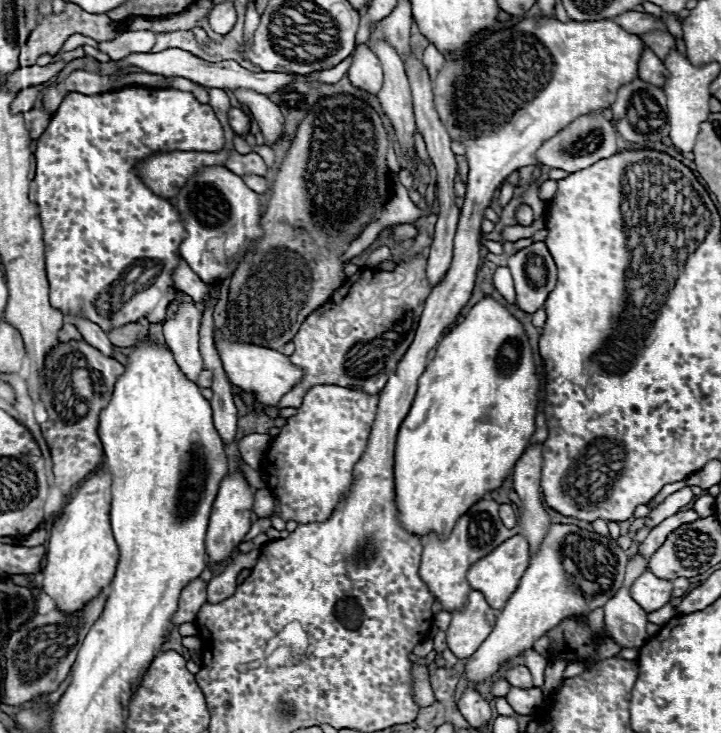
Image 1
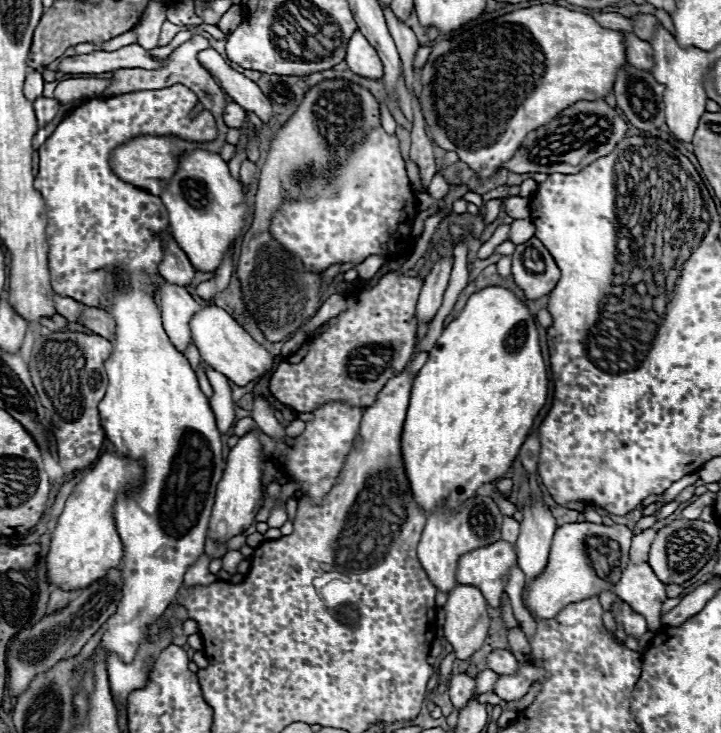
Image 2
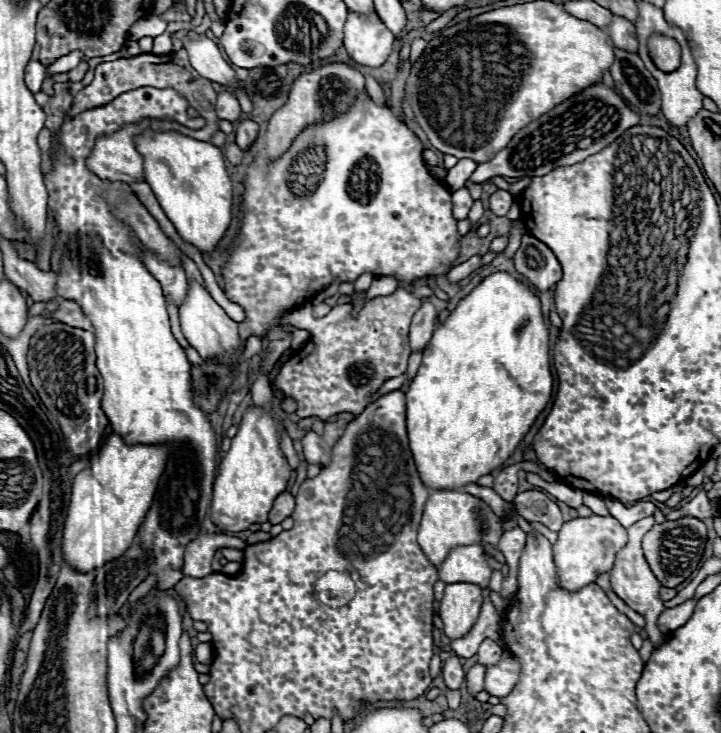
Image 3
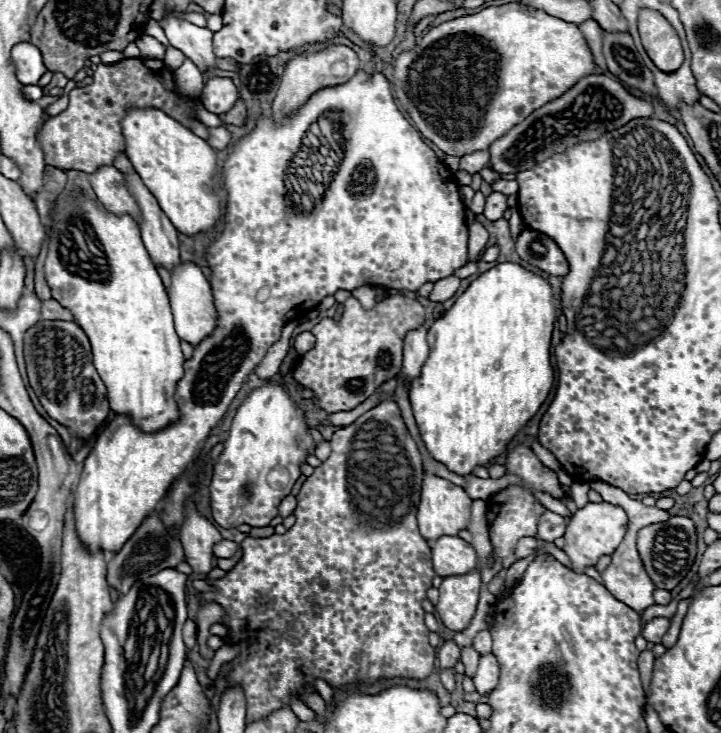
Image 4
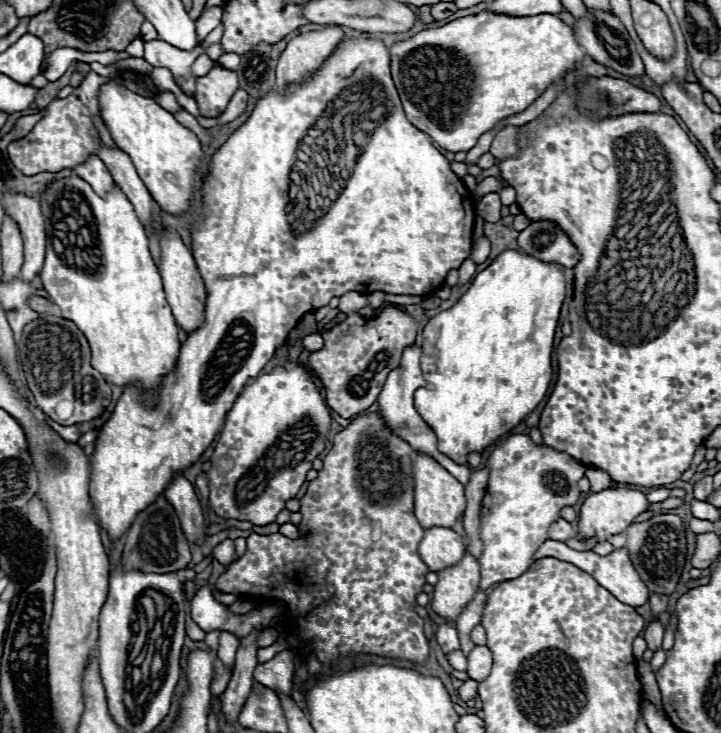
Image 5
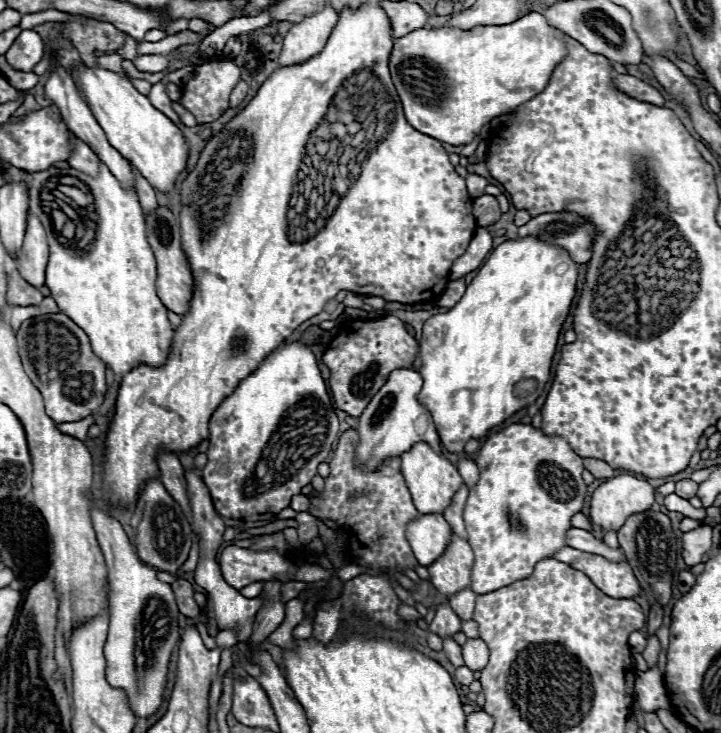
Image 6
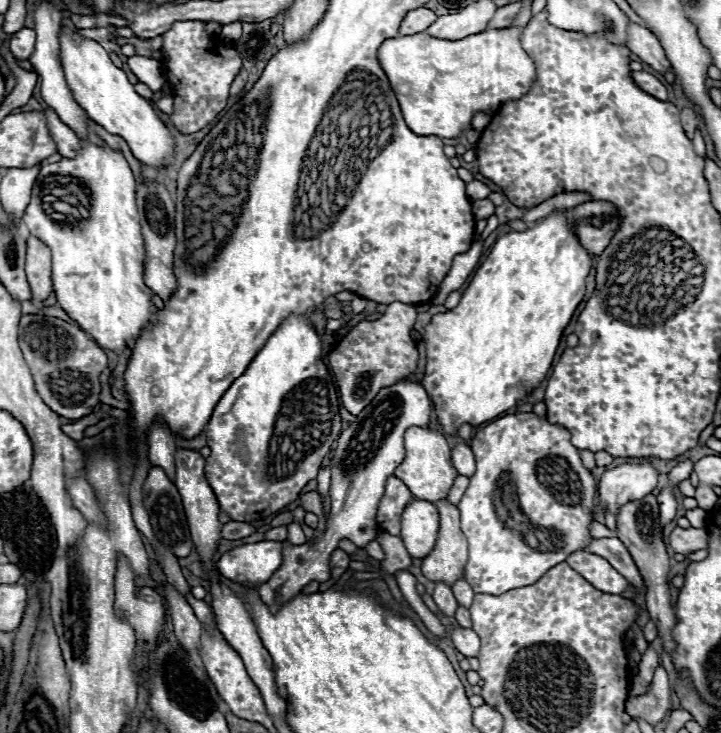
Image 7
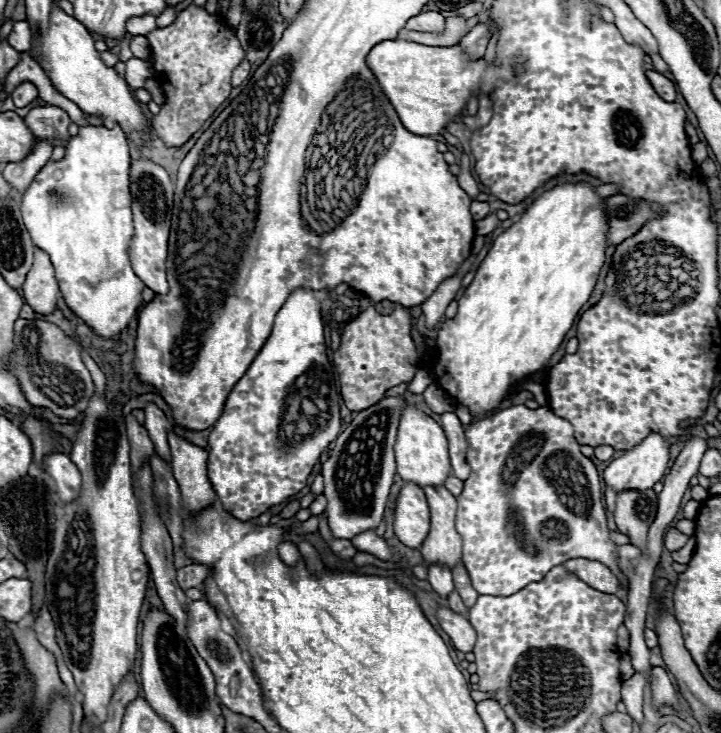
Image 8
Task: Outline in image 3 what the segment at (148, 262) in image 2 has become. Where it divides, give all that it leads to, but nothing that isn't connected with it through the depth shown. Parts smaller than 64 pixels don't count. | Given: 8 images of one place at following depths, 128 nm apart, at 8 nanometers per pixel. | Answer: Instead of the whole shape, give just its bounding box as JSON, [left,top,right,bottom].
[44,88,206,270]

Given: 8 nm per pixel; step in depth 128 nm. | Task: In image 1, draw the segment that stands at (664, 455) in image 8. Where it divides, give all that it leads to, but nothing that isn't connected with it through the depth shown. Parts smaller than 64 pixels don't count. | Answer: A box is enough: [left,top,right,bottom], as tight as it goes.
[466,524,628,682]

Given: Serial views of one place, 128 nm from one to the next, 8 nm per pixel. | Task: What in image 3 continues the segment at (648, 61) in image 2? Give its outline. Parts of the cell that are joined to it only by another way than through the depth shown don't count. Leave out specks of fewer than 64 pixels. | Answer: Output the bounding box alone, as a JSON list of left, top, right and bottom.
[606,16,638,52]

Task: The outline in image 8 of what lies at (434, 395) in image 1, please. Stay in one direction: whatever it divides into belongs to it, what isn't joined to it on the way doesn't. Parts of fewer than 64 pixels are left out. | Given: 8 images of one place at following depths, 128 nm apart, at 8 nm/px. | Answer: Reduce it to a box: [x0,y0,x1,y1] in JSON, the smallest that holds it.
[434,182,608,416]

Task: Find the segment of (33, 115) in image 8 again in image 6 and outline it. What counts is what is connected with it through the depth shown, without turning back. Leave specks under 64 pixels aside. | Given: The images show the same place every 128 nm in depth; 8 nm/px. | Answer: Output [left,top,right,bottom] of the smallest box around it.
[68,136,98,174]

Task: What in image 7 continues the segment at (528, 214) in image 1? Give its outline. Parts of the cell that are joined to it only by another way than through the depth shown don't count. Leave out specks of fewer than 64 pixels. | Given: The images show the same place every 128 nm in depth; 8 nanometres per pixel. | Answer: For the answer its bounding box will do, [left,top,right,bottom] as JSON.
[472,198,494,220]

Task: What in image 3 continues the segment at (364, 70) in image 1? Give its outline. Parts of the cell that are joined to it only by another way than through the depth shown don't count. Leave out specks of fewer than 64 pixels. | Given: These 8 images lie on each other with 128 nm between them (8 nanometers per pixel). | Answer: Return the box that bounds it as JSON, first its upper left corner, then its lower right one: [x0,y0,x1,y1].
[344,12,394,66]

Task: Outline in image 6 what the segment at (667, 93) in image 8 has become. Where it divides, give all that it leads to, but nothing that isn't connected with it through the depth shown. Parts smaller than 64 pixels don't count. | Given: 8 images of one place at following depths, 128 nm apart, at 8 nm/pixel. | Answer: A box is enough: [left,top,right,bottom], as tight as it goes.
[614,74,664,106]

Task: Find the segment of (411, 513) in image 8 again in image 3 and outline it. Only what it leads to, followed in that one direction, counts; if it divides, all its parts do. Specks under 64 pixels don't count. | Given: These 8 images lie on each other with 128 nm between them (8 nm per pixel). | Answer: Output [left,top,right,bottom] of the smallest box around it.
[440,546,492,588]

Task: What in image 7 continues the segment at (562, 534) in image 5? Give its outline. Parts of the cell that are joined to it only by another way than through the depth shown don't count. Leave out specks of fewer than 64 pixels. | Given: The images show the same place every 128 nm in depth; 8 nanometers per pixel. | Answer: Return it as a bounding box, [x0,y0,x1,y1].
[588,538,644,590]

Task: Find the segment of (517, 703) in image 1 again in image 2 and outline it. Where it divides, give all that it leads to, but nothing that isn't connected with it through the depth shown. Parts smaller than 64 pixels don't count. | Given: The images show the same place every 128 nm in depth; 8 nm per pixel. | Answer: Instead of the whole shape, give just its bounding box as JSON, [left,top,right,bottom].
[494,662,546,702]

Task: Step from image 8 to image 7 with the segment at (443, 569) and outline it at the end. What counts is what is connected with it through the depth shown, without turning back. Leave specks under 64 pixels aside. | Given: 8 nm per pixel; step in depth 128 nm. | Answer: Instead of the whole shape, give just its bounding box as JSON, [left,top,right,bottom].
[432,580,458,616]

